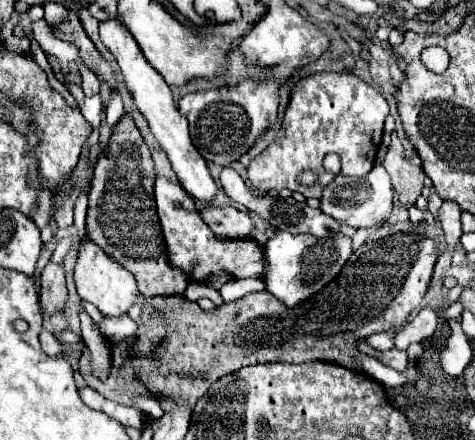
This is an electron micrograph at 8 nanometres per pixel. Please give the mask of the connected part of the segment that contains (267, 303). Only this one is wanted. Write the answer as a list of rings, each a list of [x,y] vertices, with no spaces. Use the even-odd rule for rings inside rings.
[[[394,234],[386,240],[364,244],[354,250],[352,258],[348,258],[342,272],[328,286],[324,286],[324,290],[296,304],[294,308],[284,306],[284,302],[280,302],[268,292],[252,292],[212,312],[204,312],[196,302],[186,300],[182,294],[164,296],[160,300],[148,300],[142,318],[138,318],[136,334],[128,340],[110,340],[112,350],[108,380],[102,382],[92,374],[88,348],[84,348],[80,356],[80,374],[84,376],[86,384],[98,394],[124,406],[134,406],[134,396],[166,396],[174,402],[182,402],[184,406],[194,408],[194,404],[208,392],[208,388],[218,378],[252,364],[330,360],[340,366],[360,370],[362,366],[358,364],[358,342],[366,340],[374,332],[382,332],[390,326],[402,326],[408,322],[412,310],[420,306],[426,294],[434,264],[438,260],[438,252],[440,250],[434,240],[414,234]],[[152,308],[162,310],[164,316],[150,320],[148,314],[152,312]]]

